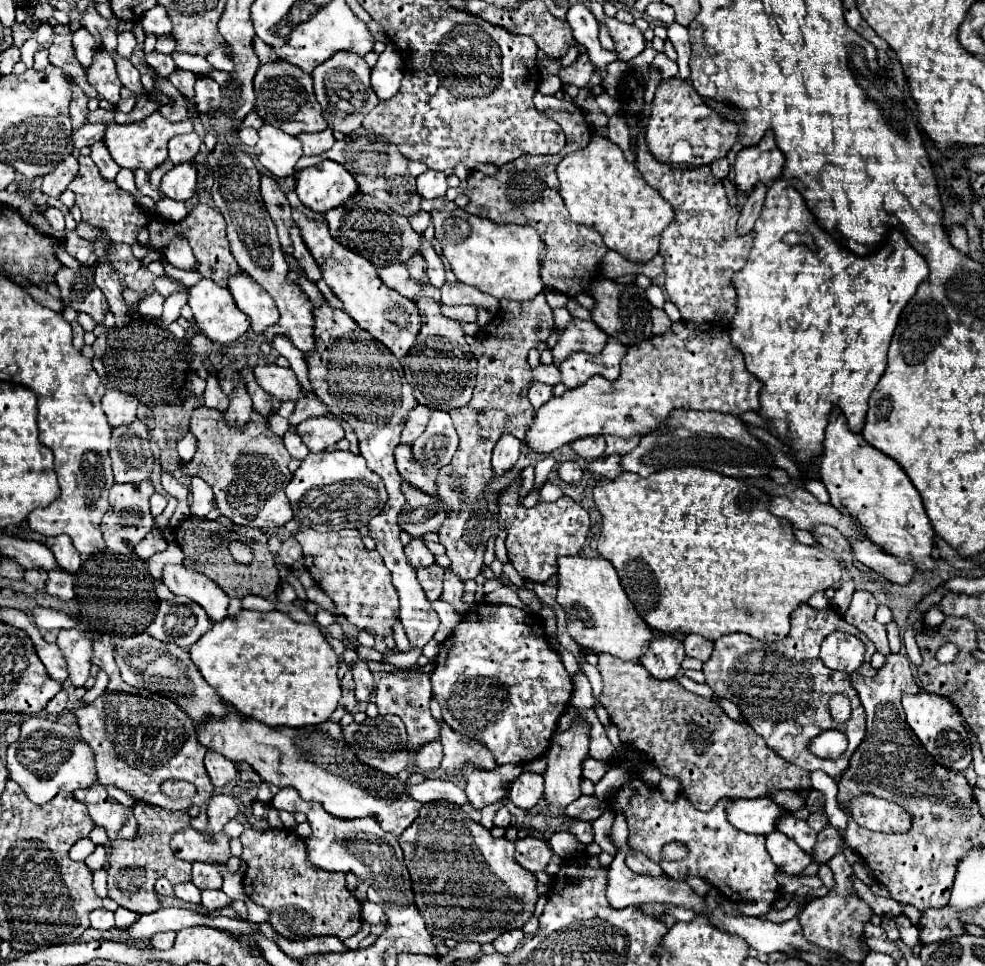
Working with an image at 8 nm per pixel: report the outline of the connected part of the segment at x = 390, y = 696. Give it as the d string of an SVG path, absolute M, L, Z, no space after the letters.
M413 665L413 667L403 667L401 673L405 675L397 675L397 673L385 673L377 683L375 683L375 705L379 709L381 715L387 715L387 713L393 713L393 715L399 715L407 727L407 737L409 737L409 743L407 743L407 749L411 751L417 751L419 747L431 743L431 741L437 741L439 739L439 725L437 721L433 719L431 711L429 711L429 701L431 701L431 681L429 681L429 675L421 671L419 665Z

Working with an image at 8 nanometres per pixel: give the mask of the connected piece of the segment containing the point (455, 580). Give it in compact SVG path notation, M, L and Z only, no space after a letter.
M445 569L445 589L443 589L441 599L447 601L447 603L451 603L451 605L455 605L457 611L459 611L461 615L465 615L467 609L469 609L469 605L465 605L465 603L461 601L461 595L463 595L463 583L459 581L459 577L457 577L453 571Z

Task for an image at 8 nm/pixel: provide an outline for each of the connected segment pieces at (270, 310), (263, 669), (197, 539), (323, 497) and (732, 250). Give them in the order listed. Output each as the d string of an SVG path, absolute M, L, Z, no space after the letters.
M237 273L229 277L227 289L231 291L235 305L245 315L249 315L251 329L257 335L263 335L263 331L279 319L279 311L275 309L273 297L257 281L251 281L247 273Z
M239 611L235 617L225 617L223 621L215 623L211 631L207 631L197 643L191 645L189 649L191 653L191 659L193 663L199 667L201 675L205 677L205 681L227 701L231 703L239 713L247 715L247 717L255 717L255 721L263 721L265 725L271 725L273 729L275 727L307 727L307 725L319 725L323 721L327 721L331 717L331 713L335 711L337 703L339 703L339 697L341 697L341 683L339 683L339 677L337 677L337 655L333 651L333 647L325 641L325 637L321 635L321 631L311 625L311 623L297 623L293 621L289 615L281 613L281 611L269 611L269 613L259 613L259 611Z
M189 517L185 519L177 529L175 529L175 541L177 545L183 549L183 555L185 555L185 565L191 567L191 569L197 569L199 573L207 575L211 581L215 581L229 597L237 597L237 599L243 599L245 595L259 595L259 597L265 597L265 599L271 599L275 601L275 591L277 591L277 585L279 585L279 571L275 569L273 565L273 555L269 553L267 549L267 539L263 537L261 531L253 531L253 529L247 529L247 527L239 527L241 533L249 535L249 537L255 537L257 543L253 545L253 561L249 565L241 565L237 563L227 545L219 545L215 547L217 543L211 541L209 533L211 531L219 531L223 519L217 519L217 521L205 521L201 517Z
M339 449L317 455L309 453L301 461L301 467L293 473L285 493L301 527L317 531L339 531L345 527L357 529L359 525L367 525L369 519L383 509L387 499L381 477L367 469L363 457Z
M643 133L637 139L637 167L645 181L675 209L671 225L661 233L659 247L659 253L665 257L665 291L669 301L677 305L683 321L705 323L713 321L715 313L725 313L731 319L735 315L735 289L729 277L743 269L753 233L745 237L737 235L739 209L729 205L723 183L713 177L707 165L699 169L677 169L655 161Z

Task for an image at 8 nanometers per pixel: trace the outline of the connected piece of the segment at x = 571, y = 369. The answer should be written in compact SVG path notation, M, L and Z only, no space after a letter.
M613 337L607 339L607 345L599 355L589 355L583 351L573 353L571 357L559 363L561 383L567 389L575 389L583 385L587 379L591 379L593 375L601 375L609 381L615 381L621 373L619 365L625 353L627 353L627 345L623 345L619 339Z

